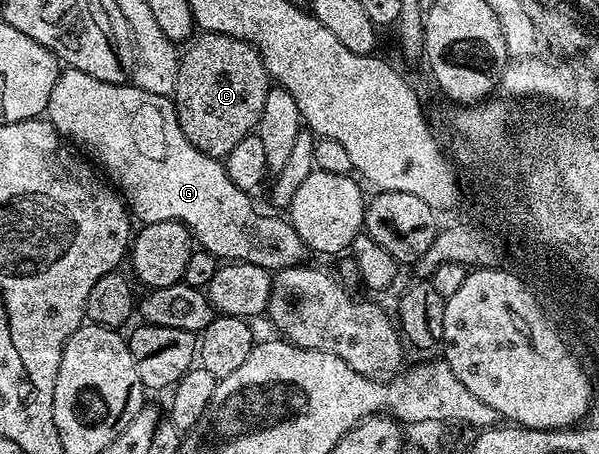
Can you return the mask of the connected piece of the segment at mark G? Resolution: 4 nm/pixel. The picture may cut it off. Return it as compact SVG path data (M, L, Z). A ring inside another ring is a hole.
M66 68L57 74L55 91L51 91L45 113L60 137L68 139L90 162L100 166L104 176L119 190L130 214L136 220L138 217L138 222L183 223L200 248L226 262L245 262L276 271L295 267L306 260L305 244L303 239L299 239L299 231L295 231L293 224L281 215L264 217L257 213L253 197L231 181L226 166L218 158L208 157L199 151L191 139L183 135L177 109L169 97L151 94L132 83L107 83L103 79L95 79L95 75Z

